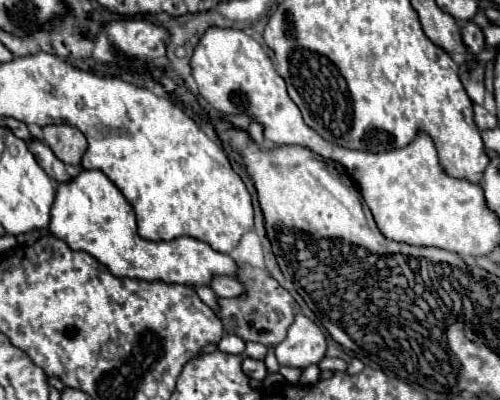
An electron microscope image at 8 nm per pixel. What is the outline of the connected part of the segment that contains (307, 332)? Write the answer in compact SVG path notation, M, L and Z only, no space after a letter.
M297 313L285 341L275 345L275 355L279 365L305 369L311 363L319 363L325 357L325 349L323 331L303 313Z

